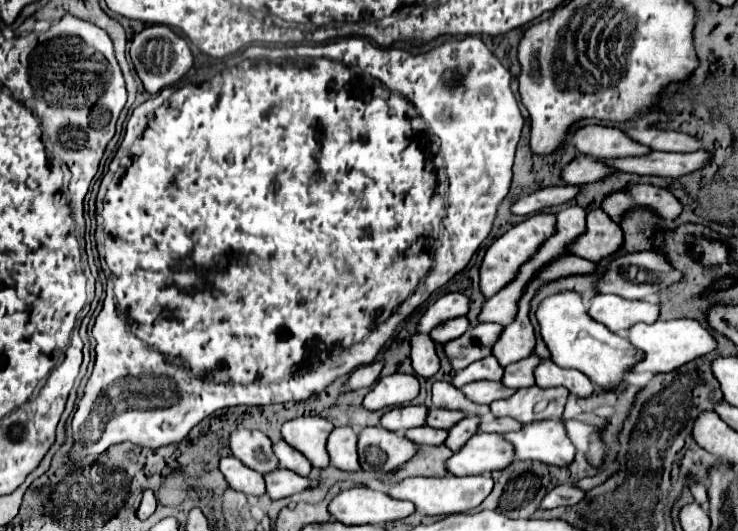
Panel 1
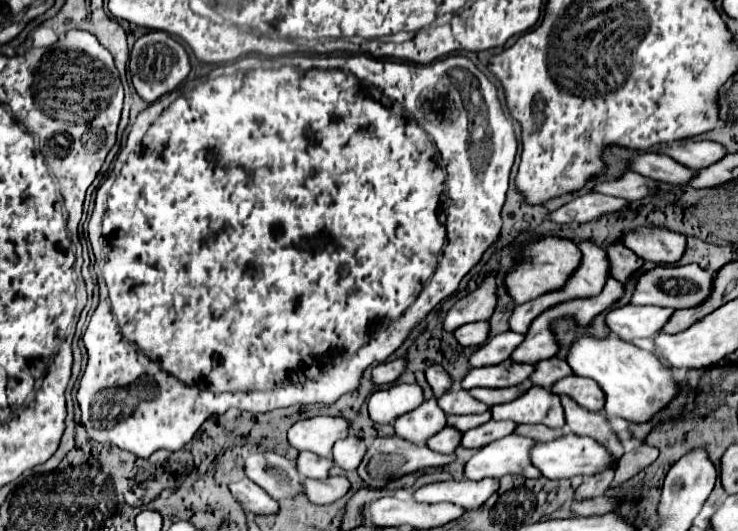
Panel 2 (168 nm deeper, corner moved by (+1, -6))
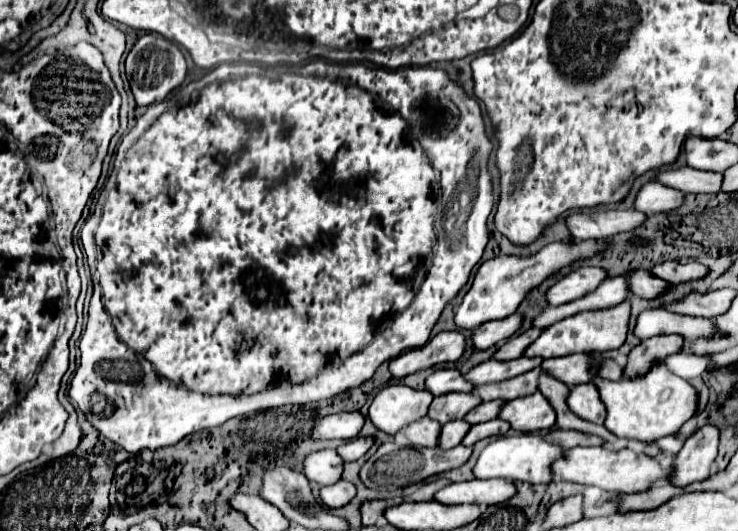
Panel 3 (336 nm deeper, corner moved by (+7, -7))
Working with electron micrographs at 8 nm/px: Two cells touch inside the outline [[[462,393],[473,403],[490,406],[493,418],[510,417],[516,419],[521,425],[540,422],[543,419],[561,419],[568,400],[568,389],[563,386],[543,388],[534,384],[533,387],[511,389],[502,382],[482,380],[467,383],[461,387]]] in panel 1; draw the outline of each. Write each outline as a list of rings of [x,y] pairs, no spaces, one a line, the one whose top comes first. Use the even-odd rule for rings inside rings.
[[[482,380],[467,383],[461,387],[462,393],[473,403],[490,406],[492,402],[509,399],[514,395],[515,389],[503,385],[502,382]]]
[[[534,384],[533,387],[515,390],[509,399],[492,402],[491,416],[510,417],[521,425],[543,419],[561,419],[568,395],[568,389],[563,386],[543,388]]]

